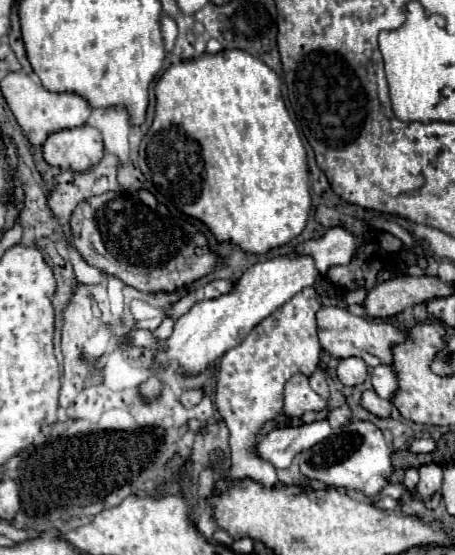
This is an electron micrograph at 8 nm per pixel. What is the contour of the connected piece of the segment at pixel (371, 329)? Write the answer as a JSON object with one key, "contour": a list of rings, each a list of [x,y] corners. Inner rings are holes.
{"contour":[[[327,306],[317,312],[317,326],[319,326],[319,342],[323,350],[327,350],[335,358],[349,358],[357,356],[363,358],[369,368],[375,368],[379,364],[393,364],[393,346],[407,340],[407,330],[397,328],[389,322],[375,322],[361,316],[351,314],[345,308]]]}

